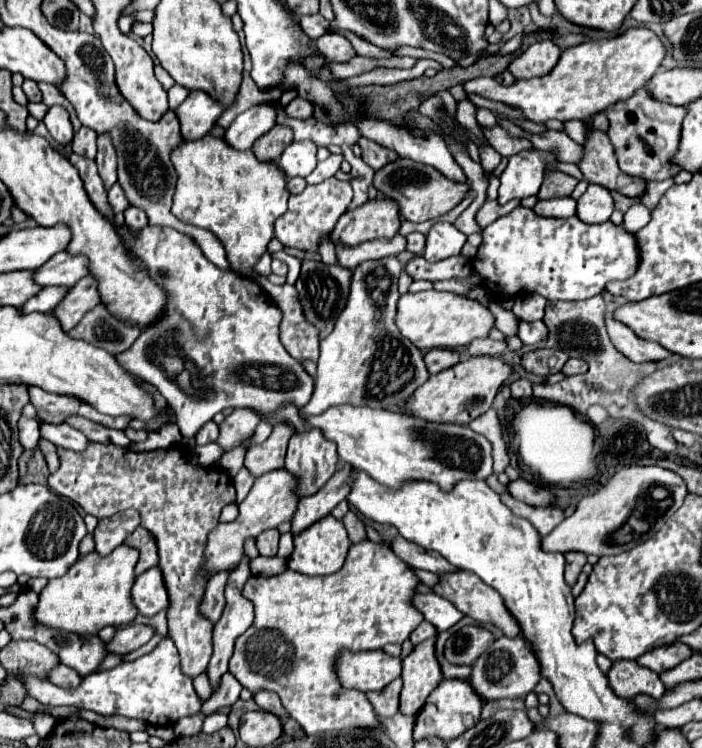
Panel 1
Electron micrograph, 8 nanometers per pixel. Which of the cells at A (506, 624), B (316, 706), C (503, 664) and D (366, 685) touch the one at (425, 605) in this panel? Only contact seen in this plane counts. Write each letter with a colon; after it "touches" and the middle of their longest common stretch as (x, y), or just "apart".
A: touches (449, 601)
B: touches (415, 607)
C: apart
D: apart

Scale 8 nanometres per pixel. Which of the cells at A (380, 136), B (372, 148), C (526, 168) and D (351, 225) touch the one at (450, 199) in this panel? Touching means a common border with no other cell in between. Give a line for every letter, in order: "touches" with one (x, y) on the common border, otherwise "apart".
A: touches (433, 167)
B: touches (386, 163)
C: apart
D: touches (395, 201)

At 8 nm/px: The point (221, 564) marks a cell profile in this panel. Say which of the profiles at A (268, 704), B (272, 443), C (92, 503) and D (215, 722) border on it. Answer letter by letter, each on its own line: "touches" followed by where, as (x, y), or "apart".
A: apart
B: touches (269, 472)
C: touches (204, 548)
D: apart

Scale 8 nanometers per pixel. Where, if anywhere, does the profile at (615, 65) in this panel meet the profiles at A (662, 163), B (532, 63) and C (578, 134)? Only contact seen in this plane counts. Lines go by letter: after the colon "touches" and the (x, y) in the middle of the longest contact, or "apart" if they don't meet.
A: touches (625, 98)
B: touches (541, 74)
C: touches (576, 120)

